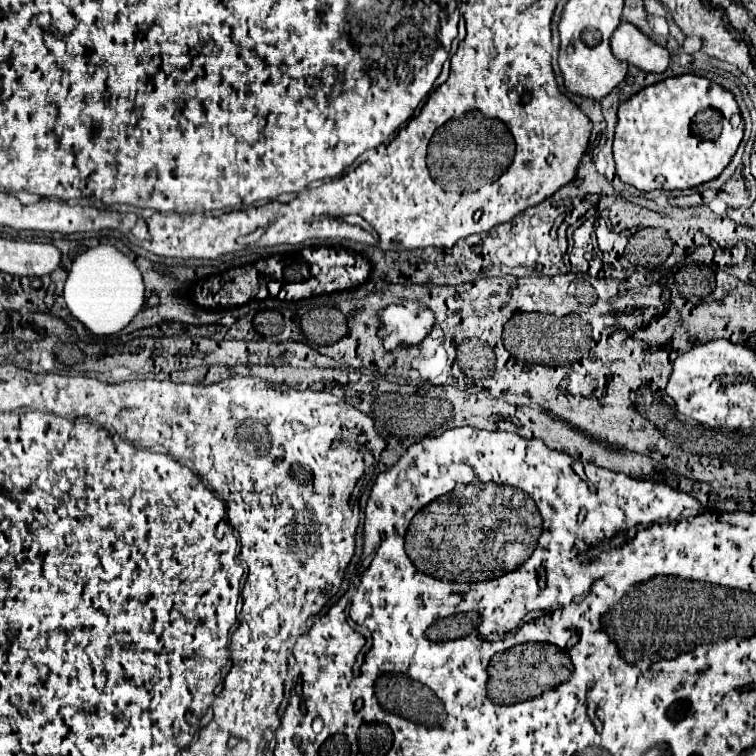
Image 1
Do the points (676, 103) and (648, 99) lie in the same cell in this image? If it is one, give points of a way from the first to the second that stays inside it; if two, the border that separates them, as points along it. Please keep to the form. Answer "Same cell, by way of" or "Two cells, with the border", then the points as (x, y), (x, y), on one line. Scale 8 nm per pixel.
Same cell, by way of (662, 104)

